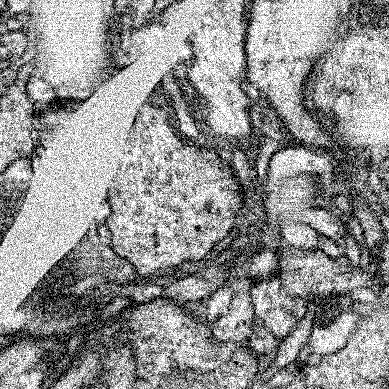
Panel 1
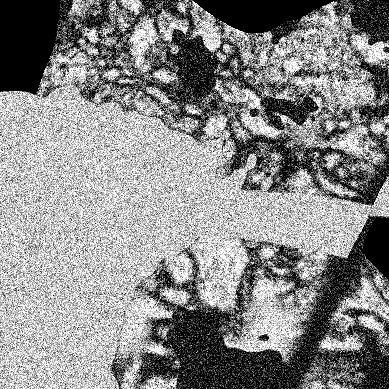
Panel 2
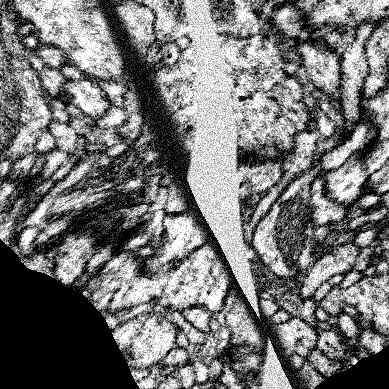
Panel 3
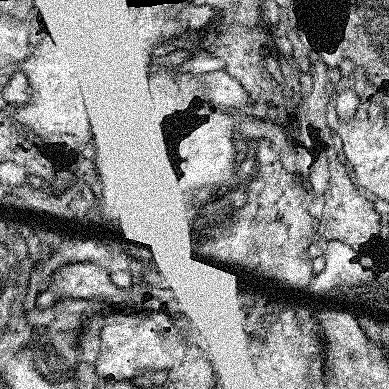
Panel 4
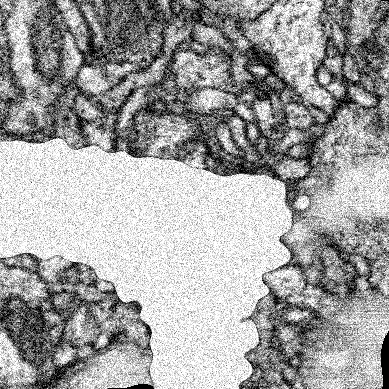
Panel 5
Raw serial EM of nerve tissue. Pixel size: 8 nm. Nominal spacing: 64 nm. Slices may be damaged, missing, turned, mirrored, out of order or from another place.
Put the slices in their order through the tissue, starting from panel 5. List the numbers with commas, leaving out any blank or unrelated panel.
5, 2, 4, 3, 1

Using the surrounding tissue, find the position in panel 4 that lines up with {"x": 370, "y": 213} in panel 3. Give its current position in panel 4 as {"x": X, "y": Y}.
{"x": 36, "y": 292}

